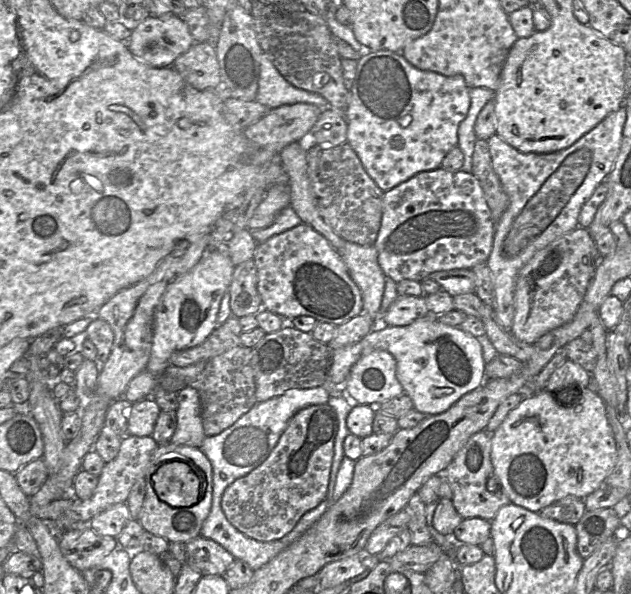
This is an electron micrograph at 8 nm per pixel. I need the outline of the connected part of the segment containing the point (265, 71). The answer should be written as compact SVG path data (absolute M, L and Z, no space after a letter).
M265 52L261 54L260 58L260 77L256 101L269 109L296 103L331 108L328 100L323 96L297 88L288 82Z

